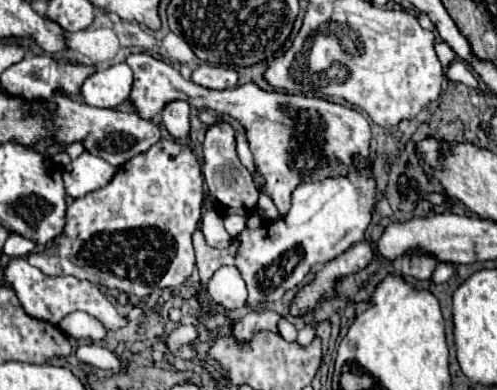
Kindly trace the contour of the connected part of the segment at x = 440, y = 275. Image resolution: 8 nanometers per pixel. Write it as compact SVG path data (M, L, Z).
M437 263L437 269L435 269L431 281L433 283L445 283L451 275L453 275L453 265L449 265L449 263Z

